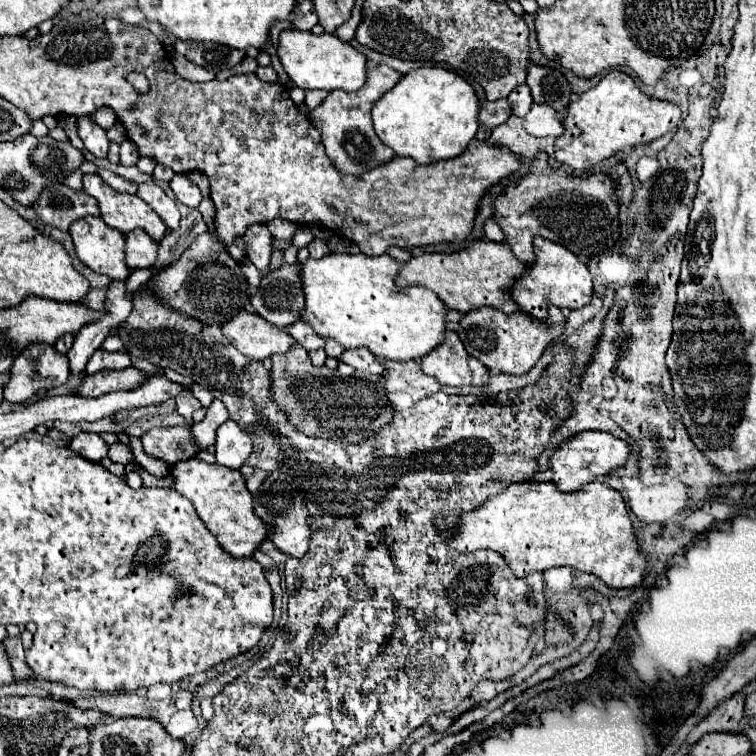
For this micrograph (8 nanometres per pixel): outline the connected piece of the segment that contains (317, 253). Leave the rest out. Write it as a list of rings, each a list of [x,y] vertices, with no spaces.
[[[314,238],[314,240],[308,244],[308,250],[310,250],[310,256],[312,256],[312,258],[322,258],[322,256],[326,256],[326,254],[332,252],[332,250],[328,250],[328,244],[326,244],[324,240],[318,240],[318,238]]]

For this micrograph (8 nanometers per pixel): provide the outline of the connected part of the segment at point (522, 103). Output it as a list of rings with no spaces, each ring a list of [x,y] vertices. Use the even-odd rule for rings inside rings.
[[[520,84],[516,90],[512,90],[512,94],[508,94],[508,102],[512,108],[514,116],[524,118],[532,106],[532,94],[530,88],[526,84]]]

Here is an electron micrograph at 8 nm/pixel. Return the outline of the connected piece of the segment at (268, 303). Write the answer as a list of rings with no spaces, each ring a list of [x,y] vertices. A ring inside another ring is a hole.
[[[282,266],[268,272],[260,282],[258,292],[252,296],[252,306],[256,314],[278,328],[286,328],[300,320],[304,292],[300,286],[298,266]]]

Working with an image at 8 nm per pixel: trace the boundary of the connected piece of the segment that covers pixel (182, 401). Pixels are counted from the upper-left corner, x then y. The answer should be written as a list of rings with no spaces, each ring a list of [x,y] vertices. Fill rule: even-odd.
[[[184,388],[184,390],[180,392],[180,396],[176,398],[176,412],[182,414],[186,420],[192,420],[192,414],[194,414],[198,408],[202,408],[200,400],[190,392],[190,388]]]

